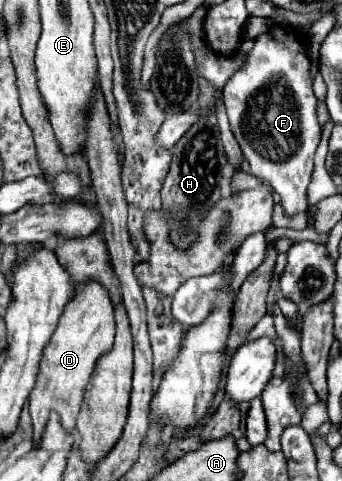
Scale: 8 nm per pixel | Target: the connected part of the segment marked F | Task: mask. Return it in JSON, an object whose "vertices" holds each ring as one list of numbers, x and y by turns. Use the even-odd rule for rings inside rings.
{"vertices":[[271,27,255,39,247,65,227,81,225,107,231,131,249,163,251,175,267,181,281,195,287,215,307,209,313,155,321,141,317,99,311,89,307,37,295,27]]}

